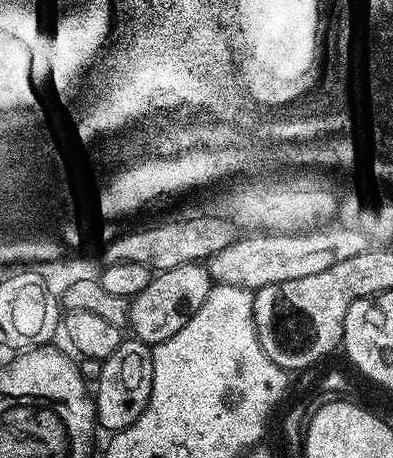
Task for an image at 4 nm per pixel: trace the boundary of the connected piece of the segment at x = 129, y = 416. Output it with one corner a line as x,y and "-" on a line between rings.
139,340
121,341
110,357
103,359
104,367
99,382
94,386
94,405
96,421
108,432
125,430
146,408
152,391
154,364
152,363
152,346

